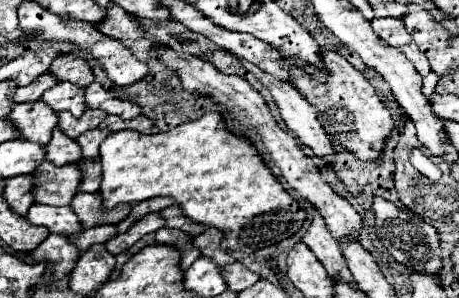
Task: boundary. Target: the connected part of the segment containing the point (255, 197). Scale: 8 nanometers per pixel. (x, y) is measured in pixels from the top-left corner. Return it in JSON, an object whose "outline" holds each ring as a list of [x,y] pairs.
{"outline":[[[210,111],[200,119],[182,123],[166,133],[144,135],[132,129],[110,133],[100,145],[100,163],[104,173],[100,189],[104,209],[112,209],[118,203],[140,203],[152,197],[174,197],[192,221],[220,229],[224,233],[222,245],[232,251],[254,253],[268,245],[280,243],[292,237],[306,221],[306,211],[288,195],[274,173],[266,167],[252,141],[230,131],[224,125],[224,115],[220,111]]]}

